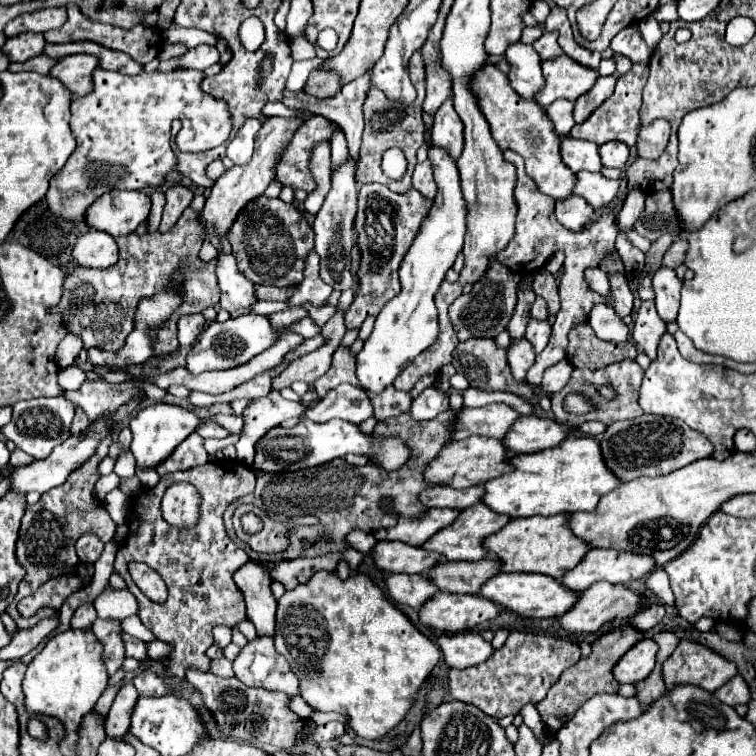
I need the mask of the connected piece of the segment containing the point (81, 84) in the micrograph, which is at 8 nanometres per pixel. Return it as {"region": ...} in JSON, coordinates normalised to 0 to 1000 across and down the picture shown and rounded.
{"region":[[[87,73],[66,91],[66,102],[77,104],[98,128],[119,123],[119,99],[130,89],[122,73]]]}

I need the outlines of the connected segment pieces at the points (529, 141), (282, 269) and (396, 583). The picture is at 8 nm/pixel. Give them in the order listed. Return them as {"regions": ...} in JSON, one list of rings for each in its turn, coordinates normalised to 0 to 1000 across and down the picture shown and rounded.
{"regions":[[[[646,83],[640,94],[632,94],[632,99],[627,99],[624,118],[630,118],[635,144],[648,163],[651,181],[656,184],[661,197],[675,197],[693,208],[696,231],[712,245],[717,255],[733,263],[749,263],[759,247],[759,229],[743,216],[743,208],[738,205],[741,179],[735,179],[735,171],[722,147],[701,131],[688,131],[688,126],[675,115],[672,102],[651,83]]],[[[344,258],[333,263],[312,287],[302,306],[307,335],[315,343],[317,361],[336,377],[360,380],[392,380],[399,374],[399,353],[405,332],[415,327],[415,306],[407,298],[402,282],[373,263],[357,263]]],[[[511,761],[508,774],[513,790],[526,800],[558,803],[563,790],[574,787],[579,779],[561,761]]]]}

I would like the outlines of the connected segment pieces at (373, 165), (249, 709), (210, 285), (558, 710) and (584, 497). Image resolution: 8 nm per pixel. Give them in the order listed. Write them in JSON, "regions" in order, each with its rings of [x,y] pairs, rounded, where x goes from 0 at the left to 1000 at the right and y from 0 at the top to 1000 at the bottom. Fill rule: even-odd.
{"regions":[[[[556,67],[548,70],[548,75],[542,78],[542,86],[540,86],[540,94],[542,94],[542,107],[545,112],[550,115],[550,134],[545,139],[526,139],[521,134],[513,134],[511,126],[500,123],[500,120],[489,120],[487,128],[484,128],[484,136],[481,136],[481,157],[484,157],[484,168],[481,168],[481,184],[479,184],[479,197],[476,197],[476,218],[474,218],[474,226],[471,226],[471,239],[474,242],[505,242],[511,247],[516,247],[519,253],[524,255],[534,255],[545,247],[545,226],[548,226],[548,218],[550,218],[550,200],[553,194],[561,189],[561,160],[558,160],[558,134],[561,134],[561,83],[558,83],[558,73]],[[516,194],[526,194],[532,197],[532,202],[537,205],[537,213],[540,213],[540,224],[534,229],[534,237],[529,239],[521,239],[516,234],[511,234],[505,229],[505,205],[511,197]]],[[[251,885],[246,890],[249,903],[254,903],[265,919],[270,933],[278,938],[288,964],[310,978],[323,978],[323,980],[341,980],[349,985],[357,985],[362,991],[386,991],[392,975],[394,975],[394,962],[397,962],[397,948],[381,938],[381,919],[378,917],[365,917],[354,911],[339,911],[328,909],[312,896],[294,898],[280,890],[267,890]]],[[[246,276],[235,295],[220,306],[204,306],[196,311],[161,311],[153,313],[159,343],[146,356],[114,356],[103,353],[85,369],[82,396],[66,414],[82,417],[82,433],[87,440],[95,440],[108,448],[111,462],[138,462],[138,464],[159,464],[164,459],[167,446],[177,438],[177,419],[185,396],[204,393],[217,382],[233,382],[241,393],[241,403],[228,414],[228,419],[204,435],[196,435],[196,443],[204,446],[204,470],[220,472],[235,462],[233,448],[233,427],[241,417],[265,414],[272,406],[283,406],[291,398],[288,369],[286,369],[286,345],[267,345],[262,340],[265,324],[270,319],[270,298],[257,276]],[[233,356],[241,358],[241,372],[228,372]]],[[[823,824],[820,829],[810,832],[807,837],[791,843],[783,851],[783,864],[775,872],[767,872],[762,880],[757,880],[754,885],[746,888],[746,893],[728,909],[722,925],[717,925],[717,930],[712,930],[712,940],[717,946],[717,954],[722,956],[722,962],[728,964],[728,970],[735,970],[749,951],[754,954],[762,943],[765,935],[770,935],[780,922],[791,919],[791,917],[817,917],[817,901],[810,893],[810,882],[823,872],[823,866],[839,856],[844,851],[844,845],[852,845],[852,837],[844,835],[841,829],[836,829],[833,824]]],[[[751,578],[733,594],[720,594],[712,599],[693,599],[693,602],[675,602],[672,612],[680,623],[664,626],[640,639],[643,652],[638,655],[638,665],[643,665],[651,676],[661,681],[672,681],[675,687],[685,684],[704,684],[704,681],[738,681],[738,679],[762,679],[762,676],[786,676],[791,660],[817,644],[817,631],[796,612],[796,599],[786,578]]]]}

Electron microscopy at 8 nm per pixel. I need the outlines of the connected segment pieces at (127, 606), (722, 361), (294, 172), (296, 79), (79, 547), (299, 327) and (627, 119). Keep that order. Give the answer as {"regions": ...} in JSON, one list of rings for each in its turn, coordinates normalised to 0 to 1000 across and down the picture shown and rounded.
{"regions":[[[[140,776],[140,782],[124,795],[130,816],[135,819],[167,819],[183,811],[183,798],[172,782],[151,782]]],[[[899,435],[892,440],[892,448],[894,448],[894,454],[897,454],[897,462],[899,462],[902,472],[907,472],[907,475],[913,475],[913,478],[921,478],[921,480],[944,480],[944,483],[960,483],[960,485],[966,485],[966,480],[968,480],[968,478],[960,475],[960,472],[923,464],[923,462],[915,456],[915,451],[913,451]]],[[[426,152],[405,157],[405,163],[399,163],[399,168],[389,176],[384,194],[378,197],[378,205],[373,205],[365,221],[365,237],[386,250],[399,250],[405,255],[413,255],[418,250],[418,239],[407,221],[413,197],[426,187],[437,187],[442,173],[447,171],[450,171],[447,163]]],[[[421,75],[411,79],[389,81],[378,108],[378,116],[388,122],[398,120],[410,97],[425,87],[429,81]]],[[[108,708],[103,716],[101,716],[101,731],[103,731],[103,739],[106,745],[124,745],[132,731],[138,726],[138,718],[132,713],[127,713],[127,708]]],[[[402,419],[397,425],[389,425],[381,435],[389,438],[389,440],[394,440],[394,443],[399,443],[402,448],[410,448],[410,446],[415,446],[415,443],[423,440],[423,433],[410,419]]],[[[839,83],[836,91],[828,99],[817,102],[815,120],[810,123],[810,128],[804,128],[786,147],[786,152],[780,152],[780,157],[775,157],[775,163],[759,165],[754,179],[759,184],[784,187],[786,189],[791,189],[791,192],[812,185],[823,187],[831,194],[836,194],[841,189],[841,181],[844,181],[844,168],[847,168],[844,147],[847,147],[847,139],[849,139],[849,118],[852,118],[854,107],[857,107],[857,83]]]]}

